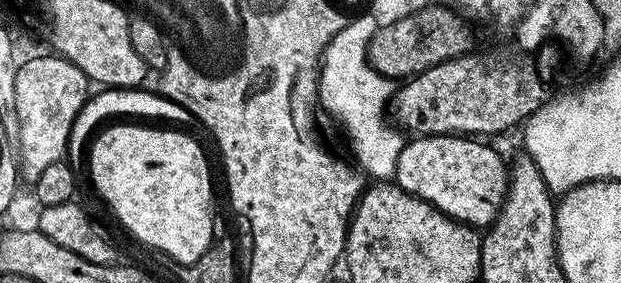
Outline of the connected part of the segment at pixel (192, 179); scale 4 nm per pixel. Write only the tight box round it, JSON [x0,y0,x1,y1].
[88,123,215,266]

